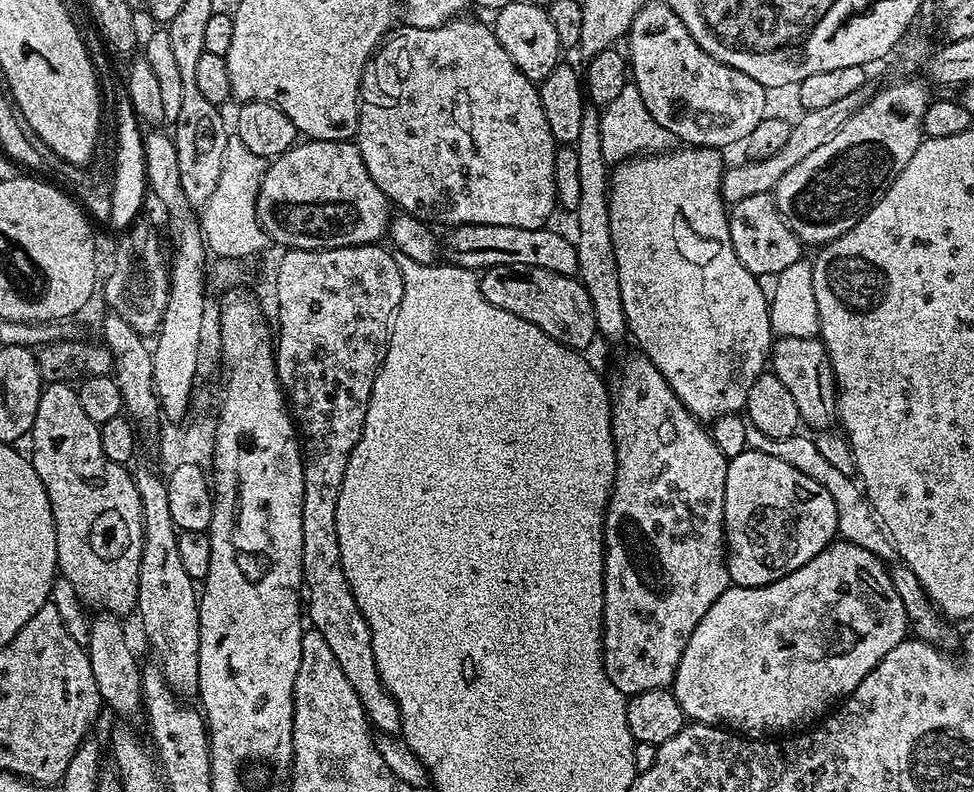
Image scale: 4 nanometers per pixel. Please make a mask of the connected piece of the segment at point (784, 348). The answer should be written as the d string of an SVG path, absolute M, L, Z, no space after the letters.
M779 337L773 343L770 353L770 371L776 375L790 390L794 397L794 403L798 406L798 414L805 425L809 424L812 430L831 429L837 423L836 415L836 379L832 373L832 367L828 361L828 355L823 343L819 339L810 337Z

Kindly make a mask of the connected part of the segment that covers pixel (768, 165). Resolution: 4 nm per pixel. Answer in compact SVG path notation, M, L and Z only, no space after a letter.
M869 82L858 86L858 90L830 106L821 106L818 110L804 112L801 120L792 124L790 138L778 149L778 154L774 154L774 158L745 159L744 164L736 164L733 168L732 165L725 167L724 177L720 183L720 193L724 196L725 205L737 204L744 198L753 197L754 194L772 192L782 174L786 174L786 170L798 166L802 158L808 157L813 150L818 150L818 146L830 142L830 138L834 138L834 134L838 134L838 130L842 130L842 126L846 126L846 122L850 122L850 118L854 118L854 114L858 114L858 110L862 110L862 106L866 106L866 102L870 102L870 98L876 96L876 90L877 85Z

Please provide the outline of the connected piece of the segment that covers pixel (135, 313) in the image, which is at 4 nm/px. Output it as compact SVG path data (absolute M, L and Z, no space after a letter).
M136 222L119 238L112 269L102 280L104 300L115 315L126 318L137 334L148 338L160 331L162 314L166 314L170 268L165 253L164 256L160 253L160 240L150 225Z

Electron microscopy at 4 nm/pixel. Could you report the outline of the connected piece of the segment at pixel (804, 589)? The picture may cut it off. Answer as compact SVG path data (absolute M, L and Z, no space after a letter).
M837 539L827 544L817 556L810 558L806 566L798 566L798 570L794 570L789 576L778 578L778 582L770 582L761 588L728 587L718 598L718 602L714 602L714 606L706 610L702 622L694 626L694 634L690 634L686 650L682 650L682 662L678 662L678 670L676 677L672 679L670 691L675 694L678 706L682 706L689 721L723 726L745 738L776 738L781 734L791 733L793 729L800 730L819 721L833 705L847 698L862 682L862 678L866 678L866 674L870 674L870 670L874 670L874 666L878 666L878 662L882 662L882 658L886 658L886 654L890 654L890 650L894 650L898 642L905 640L909 632L910 621L906 606L902 606L902 598L898 598L898 590L885 561L870 554L870 550L862 550L862 546L854 546L850 542Z

